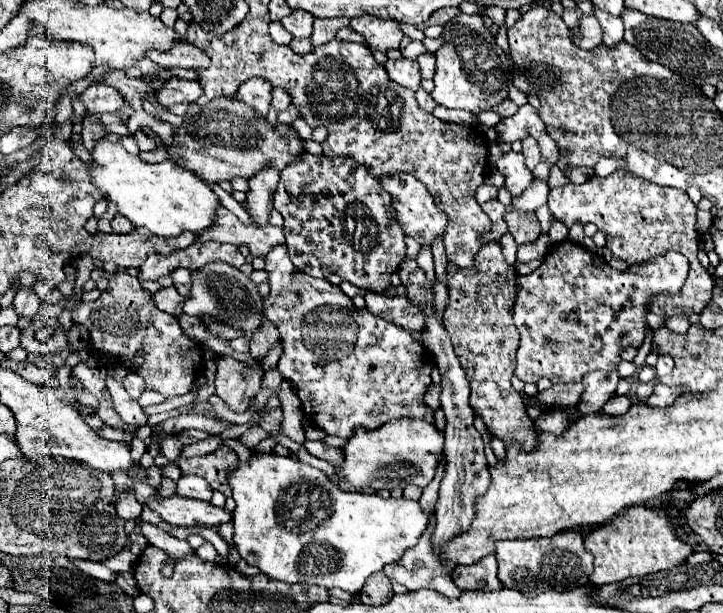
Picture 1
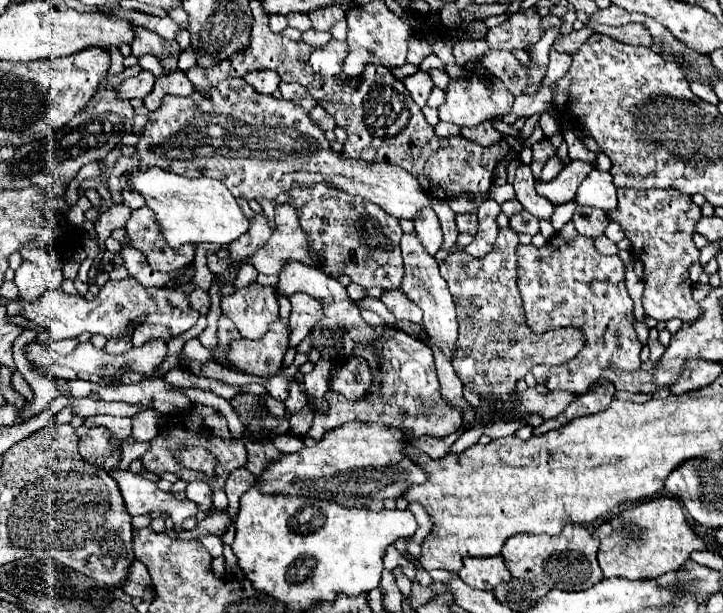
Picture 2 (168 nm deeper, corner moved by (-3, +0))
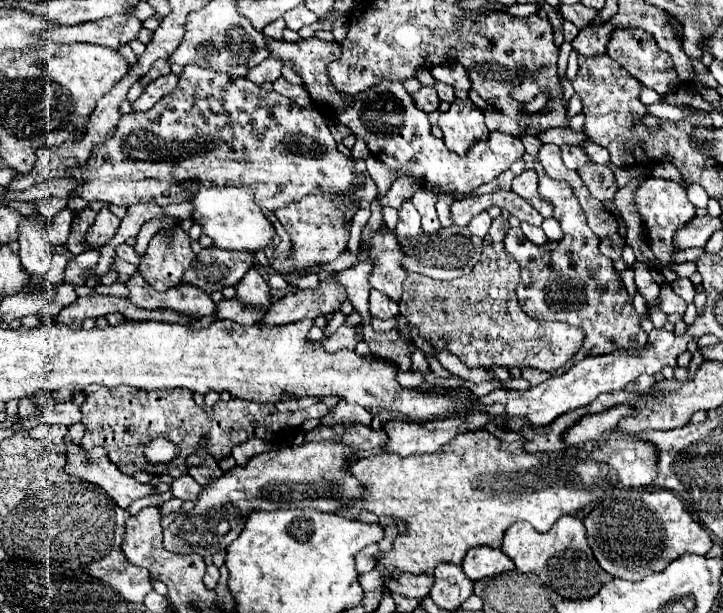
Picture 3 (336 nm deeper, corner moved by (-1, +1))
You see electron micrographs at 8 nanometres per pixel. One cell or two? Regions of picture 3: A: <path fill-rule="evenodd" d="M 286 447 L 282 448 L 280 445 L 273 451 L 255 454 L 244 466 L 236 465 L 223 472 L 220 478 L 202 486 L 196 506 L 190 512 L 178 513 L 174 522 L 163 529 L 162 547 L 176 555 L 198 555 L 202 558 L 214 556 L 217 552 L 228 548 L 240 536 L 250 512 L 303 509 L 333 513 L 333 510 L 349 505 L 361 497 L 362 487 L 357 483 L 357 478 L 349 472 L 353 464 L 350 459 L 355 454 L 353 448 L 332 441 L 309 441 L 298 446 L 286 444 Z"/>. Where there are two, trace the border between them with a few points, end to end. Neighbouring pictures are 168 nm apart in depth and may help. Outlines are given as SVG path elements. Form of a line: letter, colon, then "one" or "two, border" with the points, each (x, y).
A: one

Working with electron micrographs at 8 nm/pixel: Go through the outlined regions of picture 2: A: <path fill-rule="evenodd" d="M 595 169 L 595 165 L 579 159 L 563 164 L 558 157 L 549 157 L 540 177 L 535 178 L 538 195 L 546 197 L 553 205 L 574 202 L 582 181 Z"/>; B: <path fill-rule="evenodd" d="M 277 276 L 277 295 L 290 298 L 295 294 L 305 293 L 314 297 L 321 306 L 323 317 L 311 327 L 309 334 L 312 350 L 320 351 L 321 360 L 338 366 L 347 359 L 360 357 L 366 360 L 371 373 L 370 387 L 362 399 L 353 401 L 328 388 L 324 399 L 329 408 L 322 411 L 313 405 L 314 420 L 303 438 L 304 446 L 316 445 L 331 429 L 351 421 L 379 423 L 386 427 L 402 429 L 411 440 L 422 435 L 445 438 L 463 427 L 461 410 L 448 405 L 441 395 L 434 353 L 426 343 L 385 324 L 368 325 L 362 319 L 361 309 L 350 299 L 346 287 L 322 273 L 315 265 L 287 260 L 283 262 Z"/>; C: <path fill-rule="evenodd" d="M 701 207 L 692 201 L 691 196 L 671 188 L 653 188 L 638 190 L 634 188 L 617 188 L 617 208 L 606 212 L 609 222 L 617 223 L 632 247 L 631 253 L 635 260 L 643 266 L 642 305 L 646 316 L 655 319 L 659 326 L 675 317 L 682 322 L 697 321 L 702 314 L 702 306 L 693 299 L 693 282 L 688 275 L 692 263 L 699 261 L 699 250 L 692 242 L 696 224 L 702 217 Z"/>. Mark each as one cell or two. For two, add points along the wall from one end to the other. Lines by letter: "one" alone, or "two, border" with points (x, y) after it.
A: two, border (565, 164), (554, 178), (548, 182), (535, 184)
B: one
C: one

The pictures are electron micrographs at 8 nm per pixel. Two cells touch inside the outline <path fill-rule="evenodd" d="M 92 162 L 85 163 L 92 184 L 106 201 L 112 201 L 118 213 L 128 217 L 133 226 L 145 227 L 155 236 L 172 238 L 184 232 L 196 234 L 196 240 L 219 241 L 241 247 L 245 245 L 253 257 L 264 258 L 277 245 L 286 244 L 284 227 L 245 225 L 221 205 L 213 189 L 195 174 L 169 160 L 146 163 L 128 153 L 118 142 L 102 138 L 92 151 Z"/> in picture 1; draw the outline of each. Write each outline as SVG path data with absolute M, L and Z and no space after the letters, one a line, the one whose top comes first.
M104 138L96 143L92 151L92 158L92 162L85 163L85 168L88 169L92 184L99 189L102 199L112 201L116 205L118 213L128 217L133 226L145 227L155 236L172 238L178 237L184 232L203 233L213 225L214 219L217 218L217 210L222 207L219 197L207 183L173 161L146 163L139 156L128 153L119 142L112 143Z
M223 206L217 210L217 218L214 219L210 229L196 234L196 240L219 241L237 247L245 245L255 258L264 258L273 247L286 244L283 226L277 227L270 224L264 227L252 224L245 225Z

